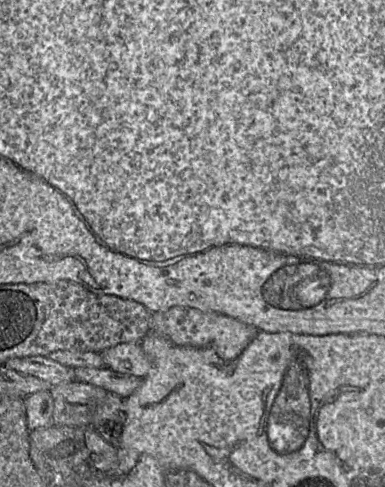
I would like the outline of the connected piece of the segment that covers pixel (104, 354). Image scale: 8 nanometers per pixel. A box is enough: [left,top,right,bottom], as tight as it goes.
[99,343,151,378]

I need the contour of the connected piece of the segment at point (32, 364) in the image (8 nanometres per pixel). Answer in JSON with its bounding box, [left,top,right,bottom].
[3,356,75,385]

